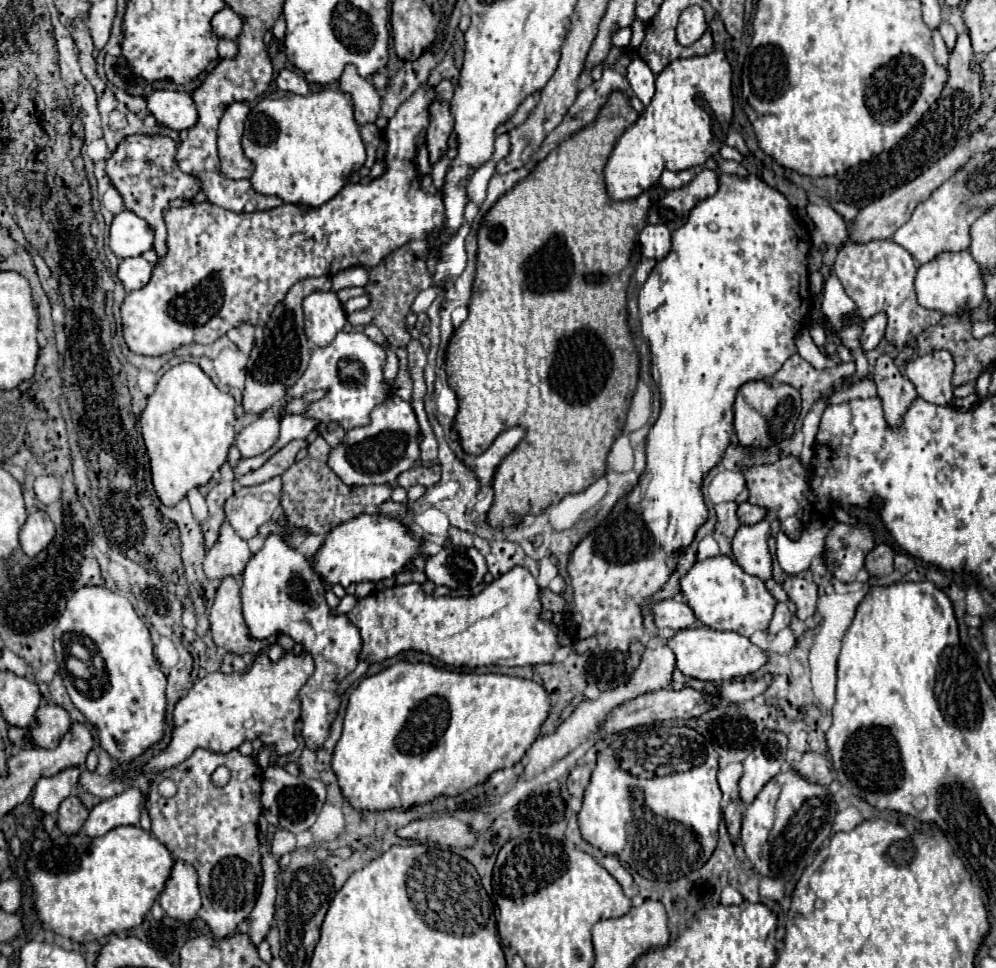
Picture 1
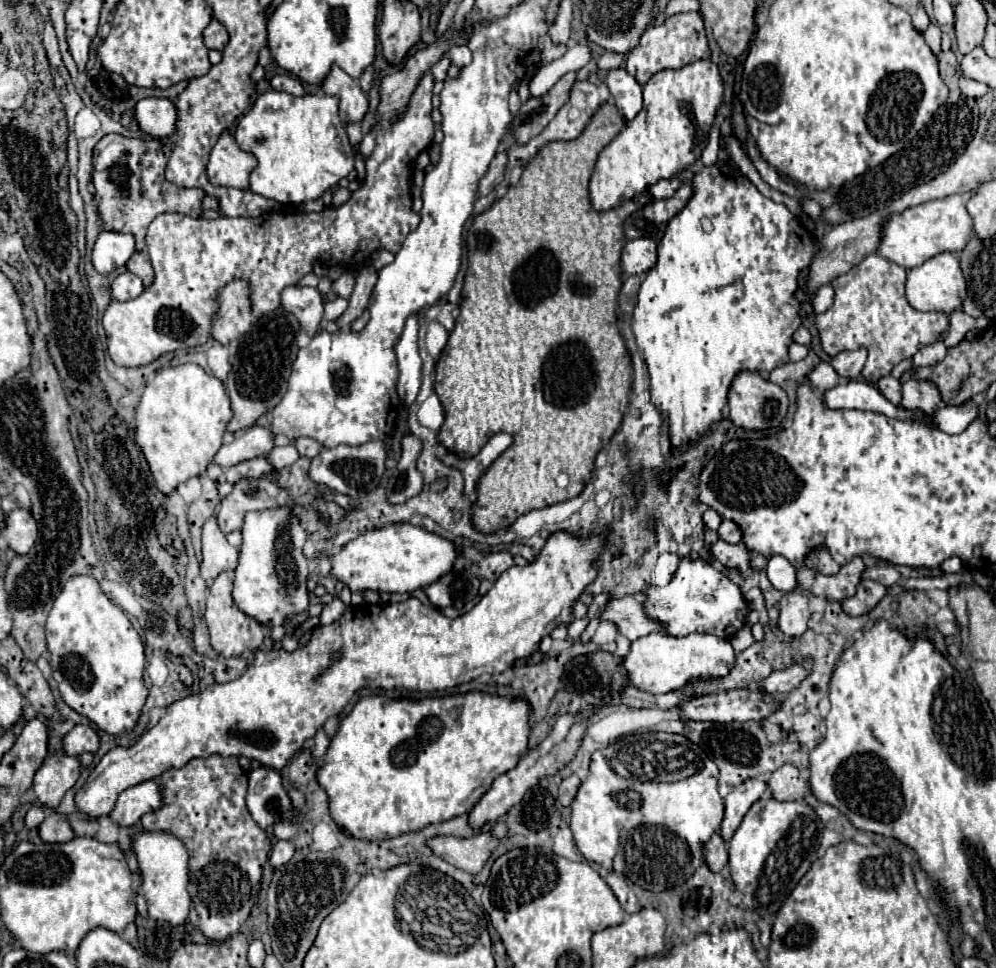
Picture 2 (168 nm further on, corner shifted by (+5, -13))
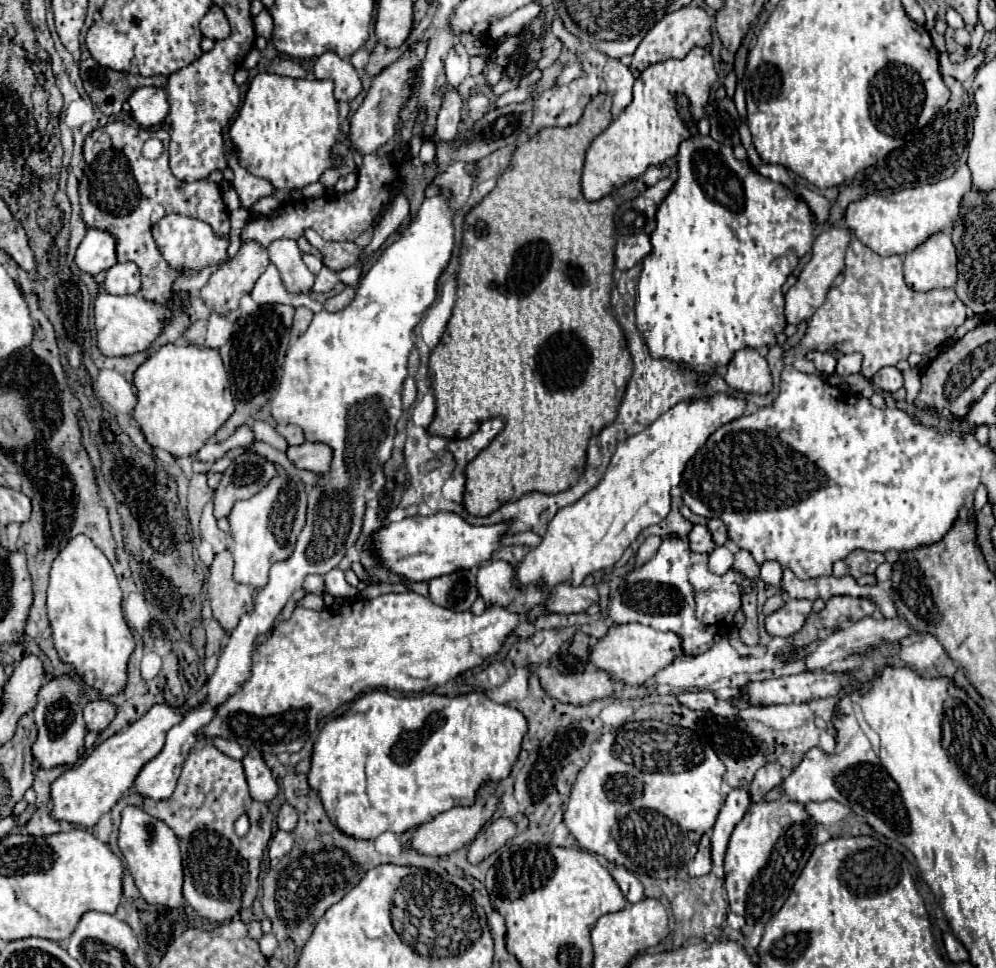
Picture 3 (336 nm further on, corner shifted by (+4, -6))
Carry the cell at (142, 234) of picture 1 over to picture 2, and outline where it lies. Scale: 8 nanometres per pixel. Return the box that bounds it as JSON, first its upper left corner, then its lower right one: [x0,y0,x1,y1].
[93,231,135,273]

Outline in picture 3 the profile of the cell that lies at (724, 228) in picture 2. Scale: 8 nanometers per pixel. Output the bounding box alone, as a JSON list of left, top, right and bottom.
[636,134,822,380]

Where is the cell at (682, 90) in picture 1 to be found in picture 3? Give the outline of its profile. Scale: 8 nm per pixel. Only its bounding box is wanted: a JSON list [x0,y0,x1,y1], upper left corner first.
[582,48,716,200]

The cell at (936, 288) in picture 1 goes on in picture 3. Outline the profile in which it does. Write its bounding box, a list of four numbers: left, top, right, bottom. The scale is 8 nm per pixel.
[904,234,956,292]

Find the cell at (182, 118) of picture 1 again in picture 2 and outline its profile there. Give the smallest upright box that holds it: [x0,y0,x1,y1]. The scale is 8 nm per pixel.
[135,97,177,139]

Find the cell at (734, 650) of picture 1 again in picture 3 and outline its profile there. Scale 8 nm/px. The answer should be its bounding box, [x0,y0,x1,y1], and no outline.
[588,622,680,686]

